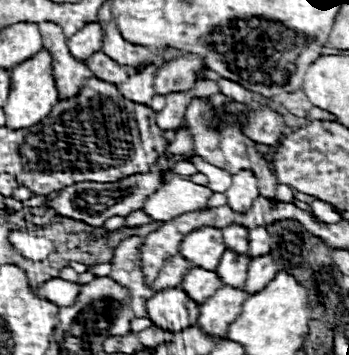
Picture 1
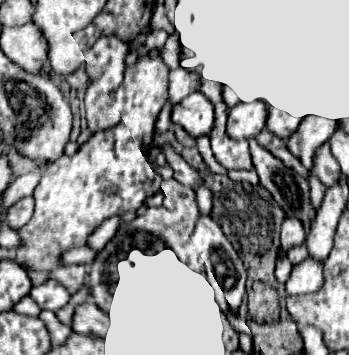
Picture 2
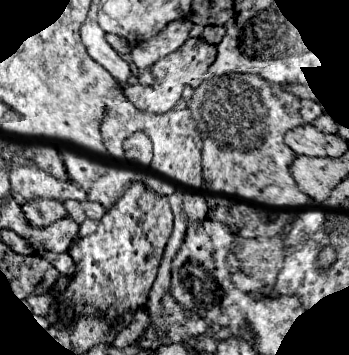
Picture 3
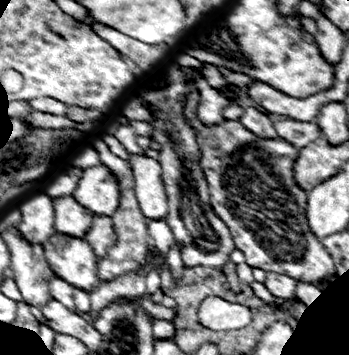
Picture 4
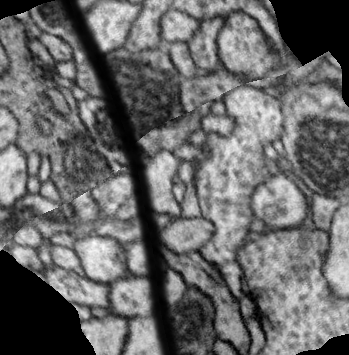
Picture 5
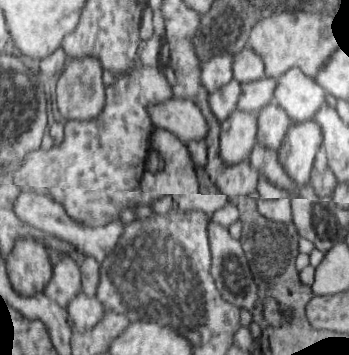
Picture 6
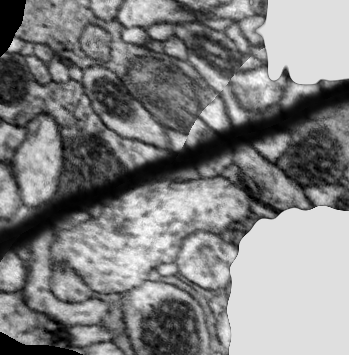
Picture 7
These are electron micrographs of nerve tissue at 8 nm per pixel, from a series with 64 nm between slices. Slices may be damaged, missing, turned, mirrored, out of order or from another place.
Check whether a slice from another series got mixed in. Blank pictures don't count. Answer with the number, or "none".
3

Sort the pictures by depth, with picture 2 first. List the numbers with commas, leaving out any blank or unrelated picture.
2, 7, 6, 5, 1, 4

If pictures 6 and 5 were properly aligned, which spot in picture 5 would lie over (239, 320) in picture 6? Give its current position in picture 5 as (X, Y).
(73, 79)

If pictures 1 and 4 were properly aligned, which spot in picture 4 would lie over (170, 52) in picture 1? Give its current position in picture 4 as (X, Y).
(247, 73)

